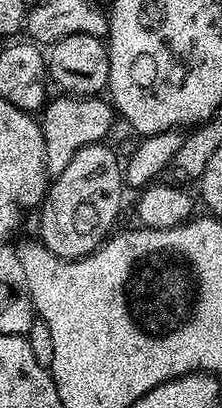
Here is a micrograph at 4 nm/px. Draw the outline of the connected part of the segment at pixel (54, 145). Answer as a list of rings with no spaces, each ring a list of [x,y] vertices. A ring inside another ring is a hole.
[[[62,94],[60,98],[50,98],[39,115],[45,146],[45,173],[49,177],[63,173],[63,169],[67,169],[79,149],[108,140],[109,130],[113,127],[113,119],[115,120],[114,108],[104,98],[66,94]]]

